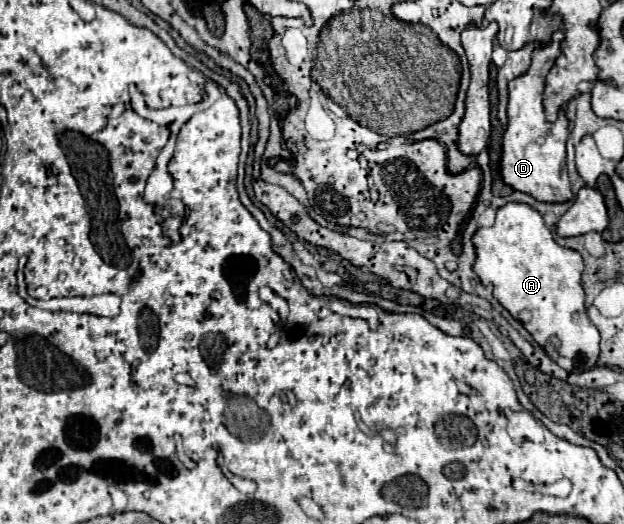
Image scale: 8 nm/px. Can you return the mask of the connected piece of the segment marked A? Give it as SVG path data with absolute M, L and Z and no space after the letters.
M506 203L498 209L496 221L488 229L478 229L474 239L476 249L476 263L474 273L480 277L482 285L494 287L494 299L500 301L500 305L514 317L520 319L526 327L526 331L534 337L534 341L542 347L546 347L550 341L554 343L554 353L548 353L562 369L570 373L588 371L598 361L598 343L600 335L598 329L590 323L584 307L584 289L580 275L584 271L582 257L566 247L560 247L550 229L544 225L544 219L538 211L524 203Z

